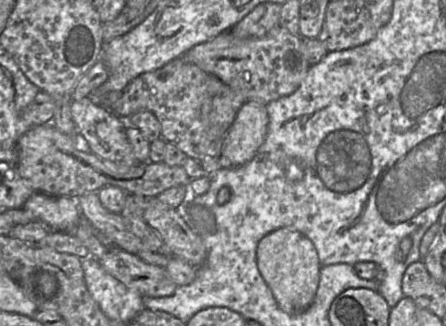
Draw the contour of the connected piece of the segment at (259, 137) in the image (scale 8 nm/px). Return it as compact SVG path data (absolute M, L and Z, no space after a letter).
M246 101L224 137L219 157L222 167L239 167L250 162L265 141L268 123L266 105Z

